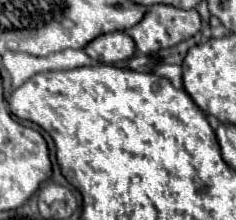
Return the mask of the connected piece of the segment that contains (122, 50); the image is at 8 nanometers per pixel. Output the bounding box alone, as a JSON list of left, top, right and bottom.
[84,32,136,64]

